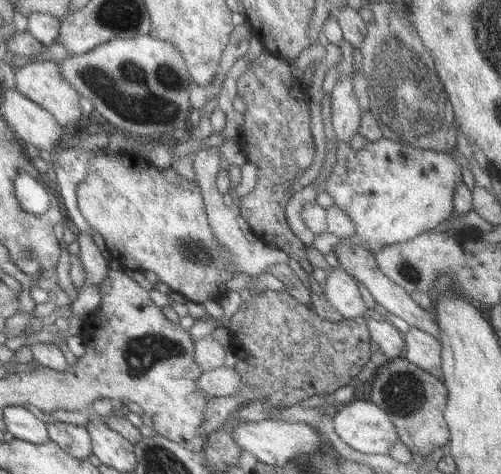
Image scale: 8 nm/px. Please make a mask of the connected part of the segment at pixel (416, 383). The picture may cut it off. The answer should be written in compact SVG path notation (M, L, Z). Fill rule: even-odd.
M389 359L372 376L370 398L368 401L377 405L388 415L396 427L398 440L413 454L427 457L434 449L442 448L448 442L448 430L442 417L447 400L447 391L442 381L422 371L405 359Z

